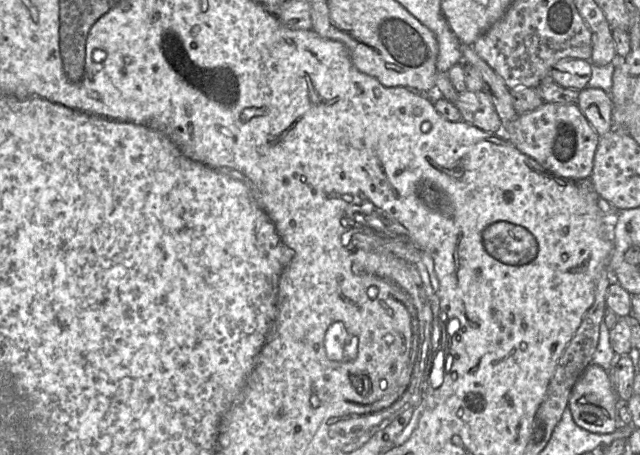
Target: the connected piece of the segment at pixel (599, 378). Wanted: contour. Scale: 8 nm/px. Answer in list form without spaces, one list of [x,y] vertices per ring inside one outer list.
[[[591,363],[574,385],[568,408],[582,429],[610,434],[617,428],[616,400],[607,371]]]

